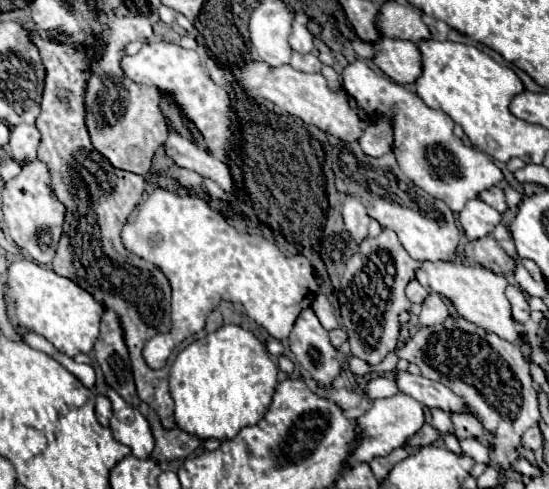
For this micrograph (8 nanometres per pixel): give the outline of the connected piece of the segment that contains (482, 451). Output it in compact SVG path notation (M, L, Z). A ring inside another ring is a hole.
M467 439L467 441L461 441L461 449L471 457L471 459L475 459L475 461L489 461L489 449L483 445L483 443L479 443L479 441L475 441L475 439Z

